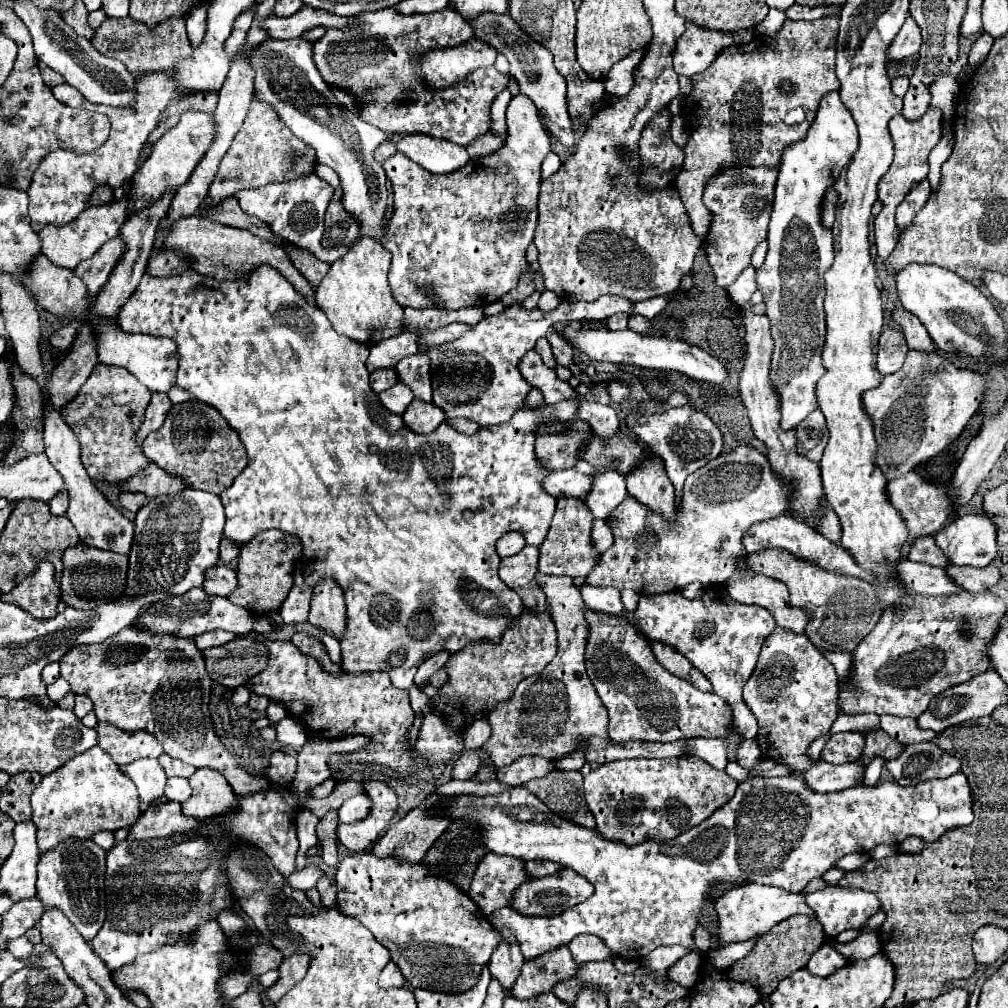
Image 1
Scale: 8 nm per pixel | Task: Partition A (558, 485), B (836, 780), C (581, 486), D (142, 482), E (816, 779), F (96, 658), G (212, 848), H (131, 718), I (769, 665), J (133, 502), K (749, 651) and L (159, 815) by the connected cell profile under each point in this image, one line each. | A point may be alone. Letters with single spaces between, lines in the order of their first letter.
A C
B E
D
F H
G L
I
J
K

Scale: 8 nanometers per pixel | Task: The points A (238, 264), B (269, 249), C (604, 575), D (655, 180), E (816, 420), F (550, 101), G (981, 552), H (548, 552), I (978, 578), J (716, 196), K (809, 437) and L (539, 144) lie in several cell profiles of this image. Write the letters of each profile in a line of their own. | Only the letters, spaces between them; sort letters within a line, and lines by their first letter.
A B
C
D
E K
F
G
H
I
J
L

